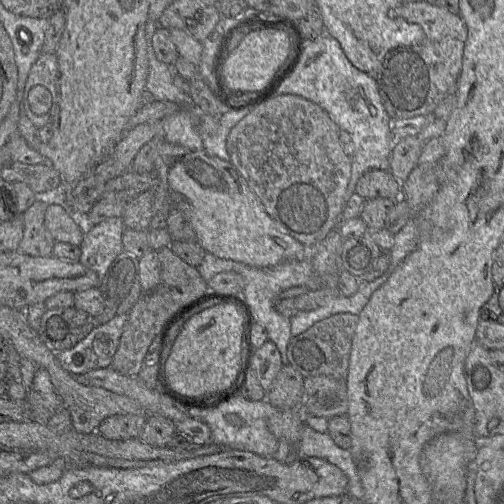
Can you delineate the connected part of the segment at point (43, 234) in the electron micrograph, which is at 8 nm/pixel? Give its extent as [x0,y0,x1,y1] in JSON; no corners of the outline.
[17,200,54,256]

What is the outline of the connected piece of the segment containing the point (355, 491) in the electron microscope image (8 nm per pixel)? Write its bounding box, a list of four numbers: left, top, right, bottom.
[291,429,363,500]

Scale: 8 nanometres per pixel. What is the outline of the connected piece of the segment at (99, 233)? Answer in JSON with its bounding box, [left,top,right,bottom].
[78,216,124,279]

